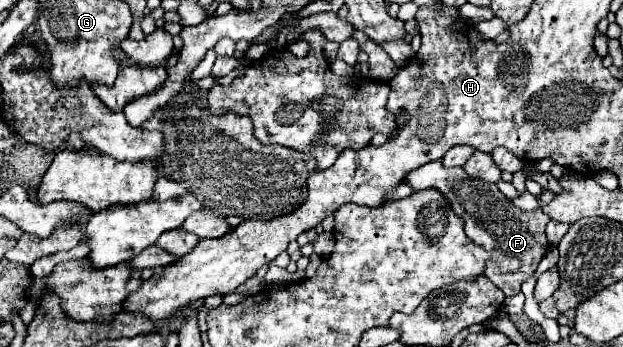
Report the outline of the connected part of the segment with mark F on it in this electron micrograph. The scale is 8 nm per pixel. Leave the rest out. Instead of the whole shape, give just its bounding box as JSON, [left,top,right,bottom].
[405,159,549,297]

